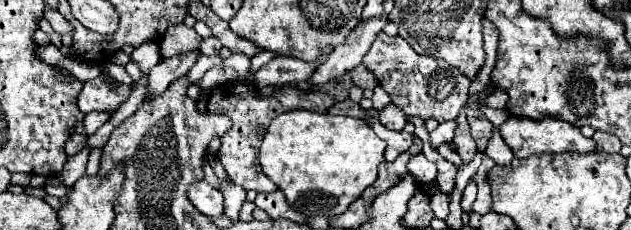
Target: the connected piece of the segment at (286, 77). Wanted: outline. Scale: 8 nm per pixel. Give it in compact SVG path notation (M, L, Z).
M328 46L322 50L322 54L318 56L318 60L314 62L302 62L298 58L274 58L272 62L268 62L266 66L258 68L254 72L254 82L258 88L264 88L268 84L274 84L274 86L282 86L282 84L296 84L296 82L306 82L316 70L320 64L326 62L326 58L330 56L334 48Z

